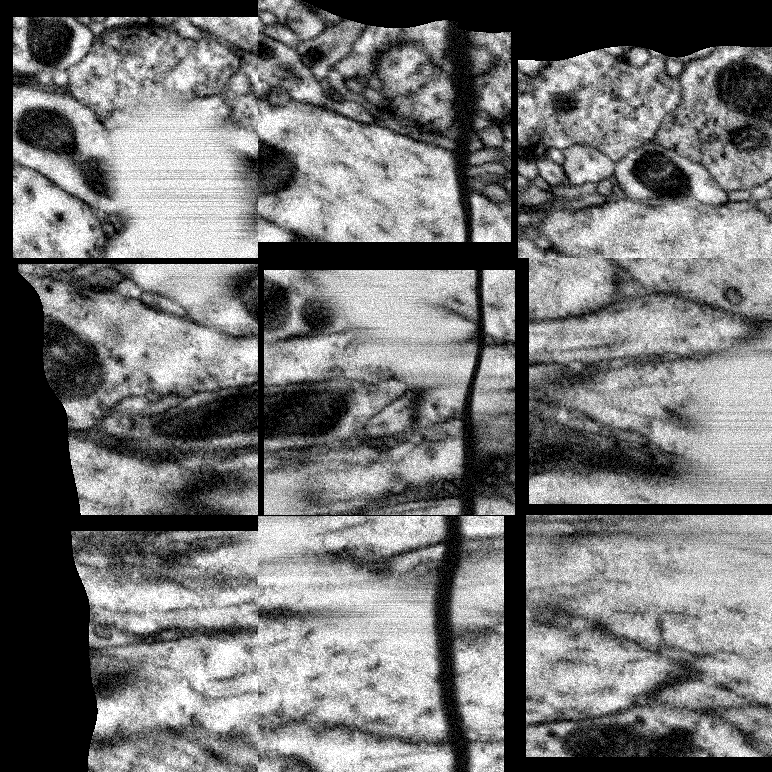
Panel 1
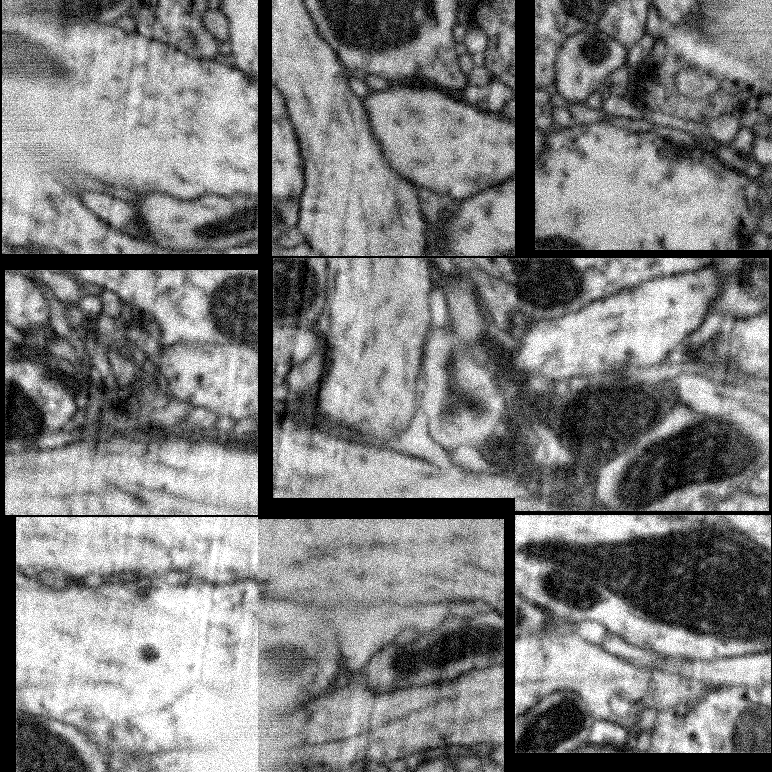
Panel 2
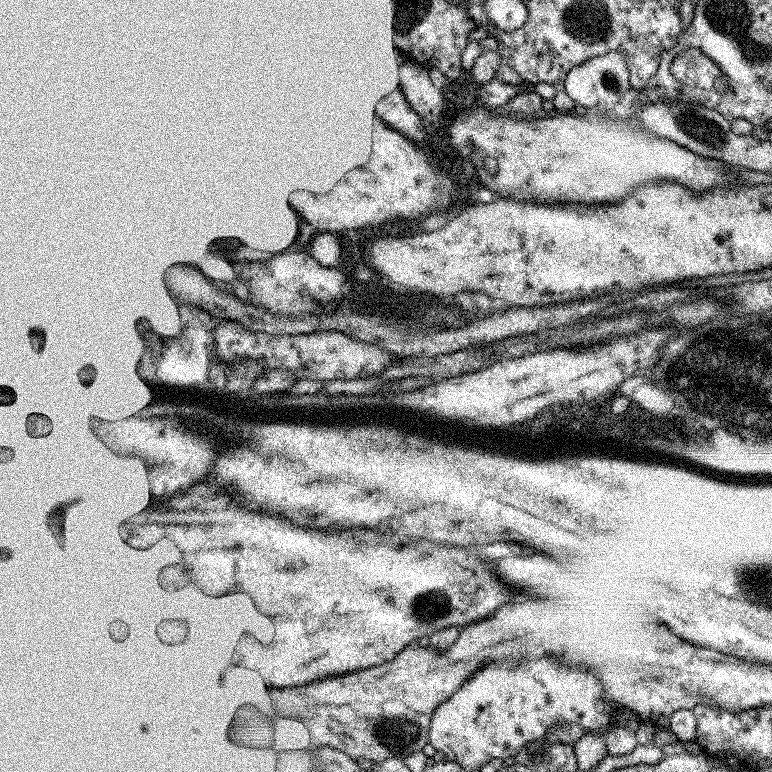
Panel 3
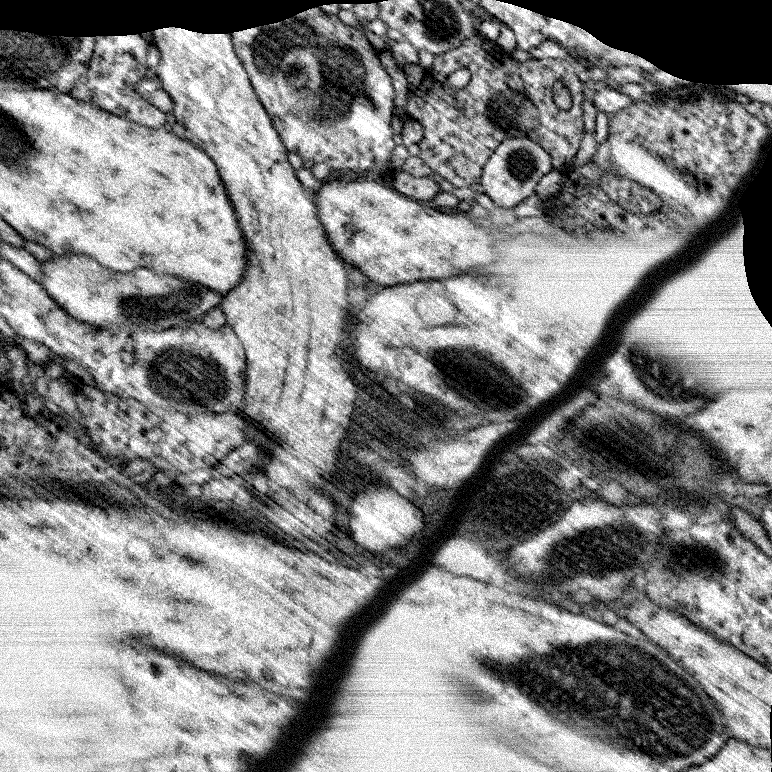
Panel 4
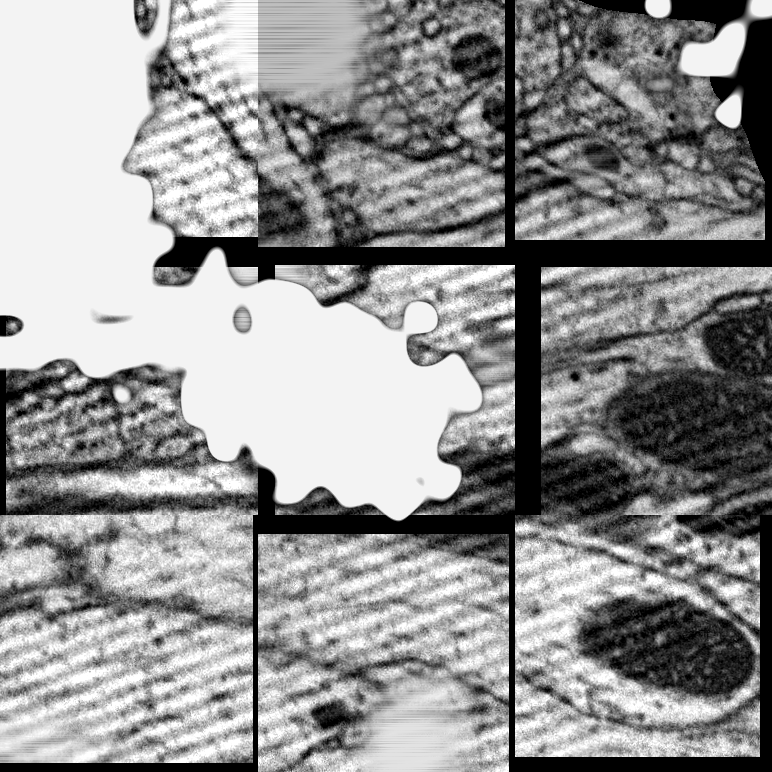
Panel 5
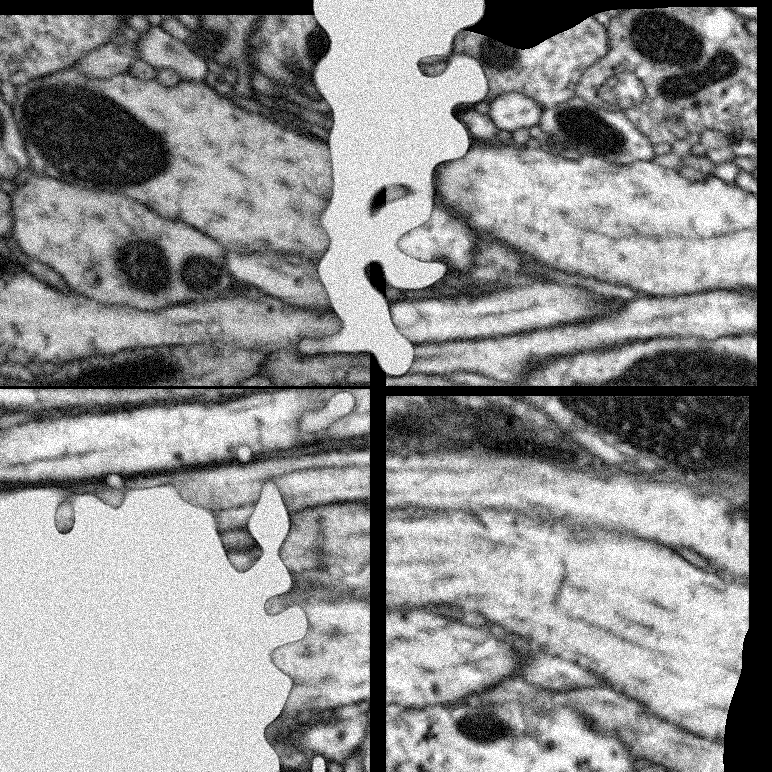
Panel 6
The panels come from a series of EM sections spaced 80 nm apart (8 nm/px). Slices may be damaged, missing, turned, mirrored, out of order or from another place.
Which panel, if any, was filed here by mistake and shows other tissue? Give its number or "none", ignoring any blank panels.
none

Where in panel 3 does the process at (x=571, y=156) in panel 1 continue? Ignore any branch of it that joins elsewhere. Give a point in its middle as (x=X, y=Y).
(x=601, y=83)

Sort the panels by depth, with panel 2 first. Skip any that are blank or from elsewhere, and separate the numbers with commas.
2, 4, 5, 3, 6, 1

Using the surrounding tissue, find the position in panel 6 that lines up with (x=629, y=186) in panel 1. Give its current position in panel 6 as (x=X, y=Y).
(x=547, y=134)

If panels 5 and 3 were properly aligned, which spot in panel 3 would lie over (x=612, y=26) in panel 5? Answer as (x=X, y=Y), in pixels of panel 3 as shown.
(x=733, y=1)

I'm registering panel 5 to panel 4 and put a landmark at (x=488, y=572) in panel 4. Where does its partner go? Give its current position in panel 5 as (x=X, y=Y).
(x=524, y=530)

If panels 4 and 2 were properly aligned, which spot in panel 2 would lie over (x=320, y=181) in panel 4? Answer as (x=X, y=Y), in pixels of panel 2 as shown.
(x=384, y=94)

